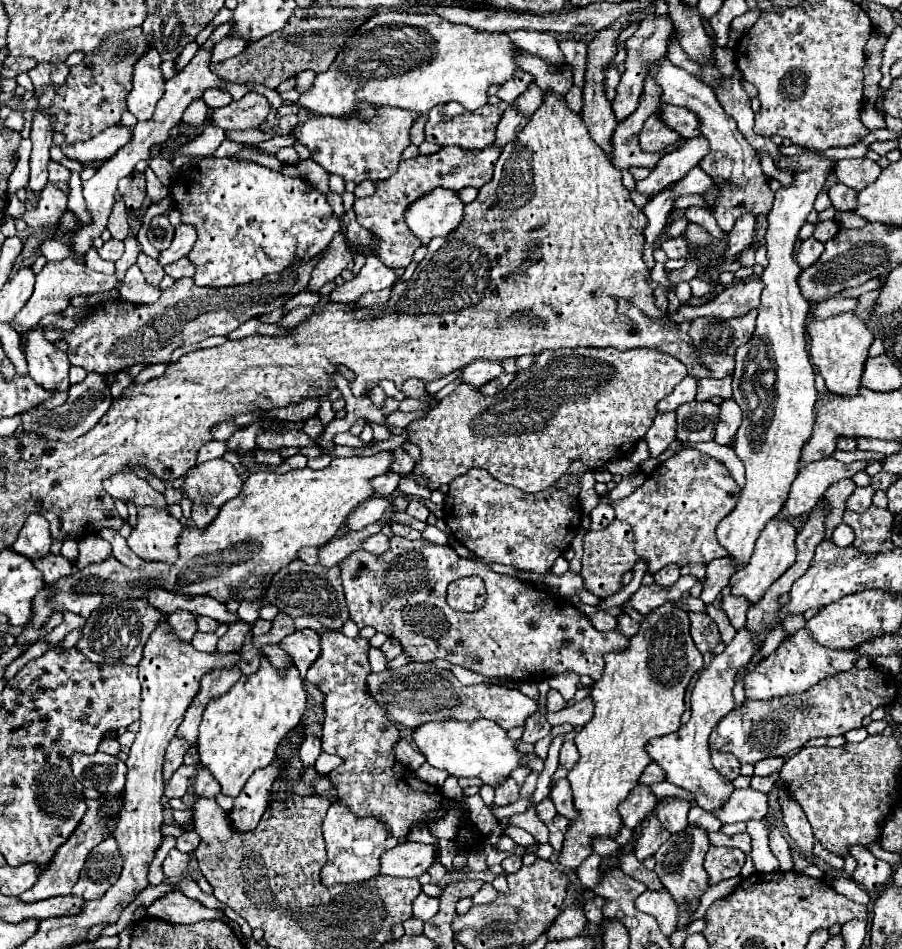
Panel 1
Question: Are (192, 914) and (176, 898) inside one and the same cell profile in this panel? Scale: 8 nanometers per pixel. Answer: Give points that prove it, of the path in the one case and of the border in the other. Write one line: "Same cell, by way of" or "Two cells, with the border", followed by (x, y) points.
Same cell, by way of (186, 904)

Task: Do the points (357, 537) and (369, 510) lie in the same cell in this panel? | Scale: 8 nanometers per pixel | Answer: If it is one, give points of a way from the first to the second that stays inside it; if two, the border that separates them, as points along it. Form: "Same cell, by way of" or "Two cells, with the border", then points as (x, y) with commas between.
Two cells, with the border (349, 530), (359, 531), (373, 522), (379, 521), (381, 514), (384, 514), (389, 504), (392, 503)

